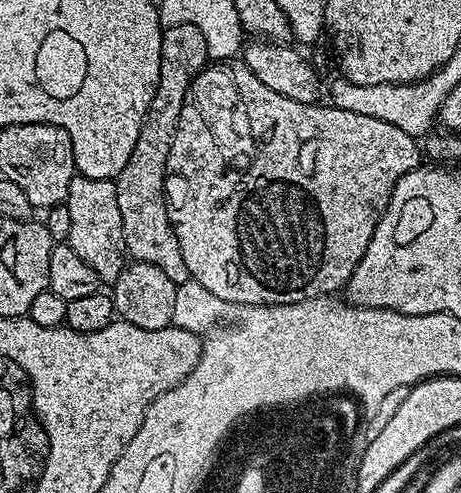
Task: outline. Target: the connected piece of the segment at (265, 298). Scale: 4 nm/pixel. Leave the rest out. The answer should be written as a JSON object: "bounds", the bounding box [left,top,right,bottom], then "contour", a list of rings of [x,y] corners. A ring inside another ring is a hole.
{"bounds":[165,59,421,307],"contour":[[[239,59],[208,64],[196,75],[191,82],[191,90],[185,95],[177,131],[173,135],[170,159],[167,160],[165,179],[169,223],[177,235],[181,255],[185,258],[188,278],[201,283],[201,287],[205,287],[205,291],[209,291],[216,302],[228,301],[231,305],[247,305],[246,307],[292,305],[298,301],[330,298],[338,289],[340,292],[346,286],[357,263],[361,263],[369,247],[369,239],[373,239],[373,231],[377,231],[377,223],[389,207],[389,199],[397,187],[399,178],[404,177],[409,171],[420,168],[419,153],[421,157],[420,142],[414,137],[405,135],[405,131],[399,130],[398,127],[393,127],[393,123],[384,123],[382,119],[372,119],[370,115],[357,115],[353,111],[337,109],[330,103],[310,105],[285,99],[285,95],[277,95],[277,91],[265,87],[265,83],[261,83],[261,79],[257,79],[257,75],[253,75],[253,71],[249,71],[249,67]],[[249,165],[253,165],[253,173],[261,171],[257,197],[251,197],[251,205],[243,211],[237,211],[239,201],[231,201],[229,203],[231,207],[223,207],[231,191],[219,191],[219,189],[239,185],[239,175],[233,171],[249,171],[245,169]]]}

